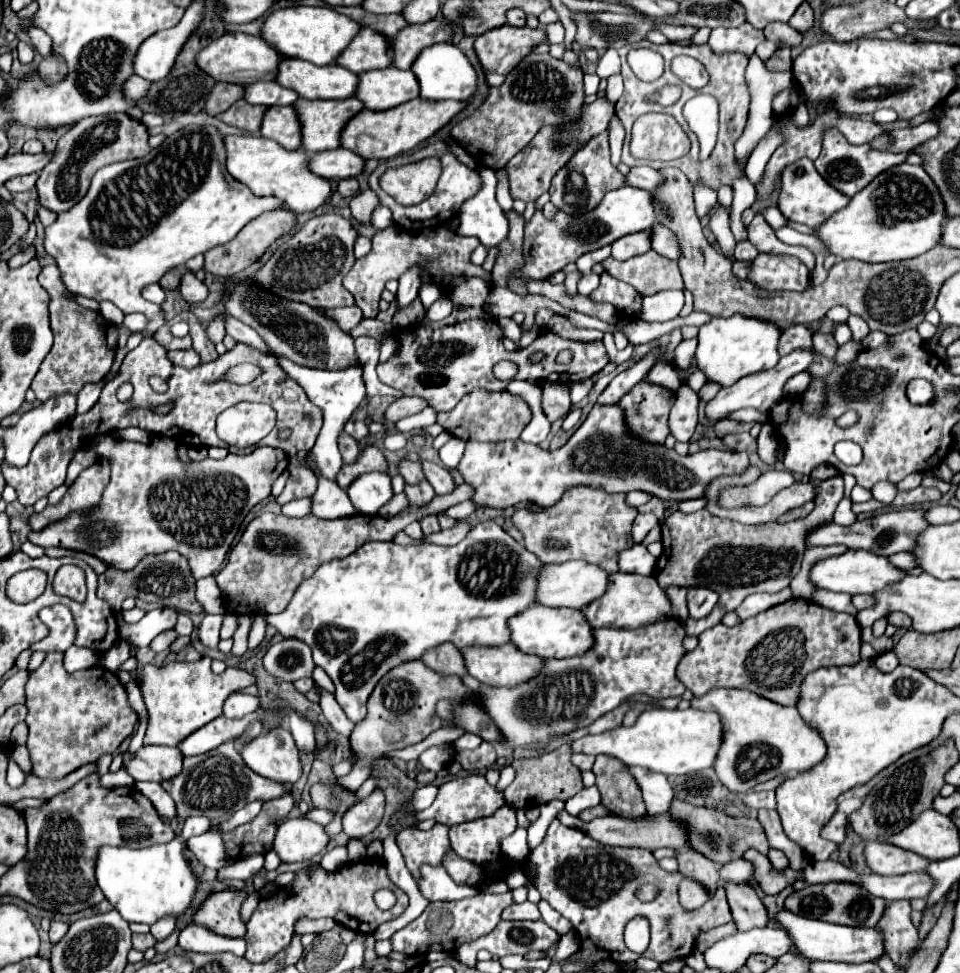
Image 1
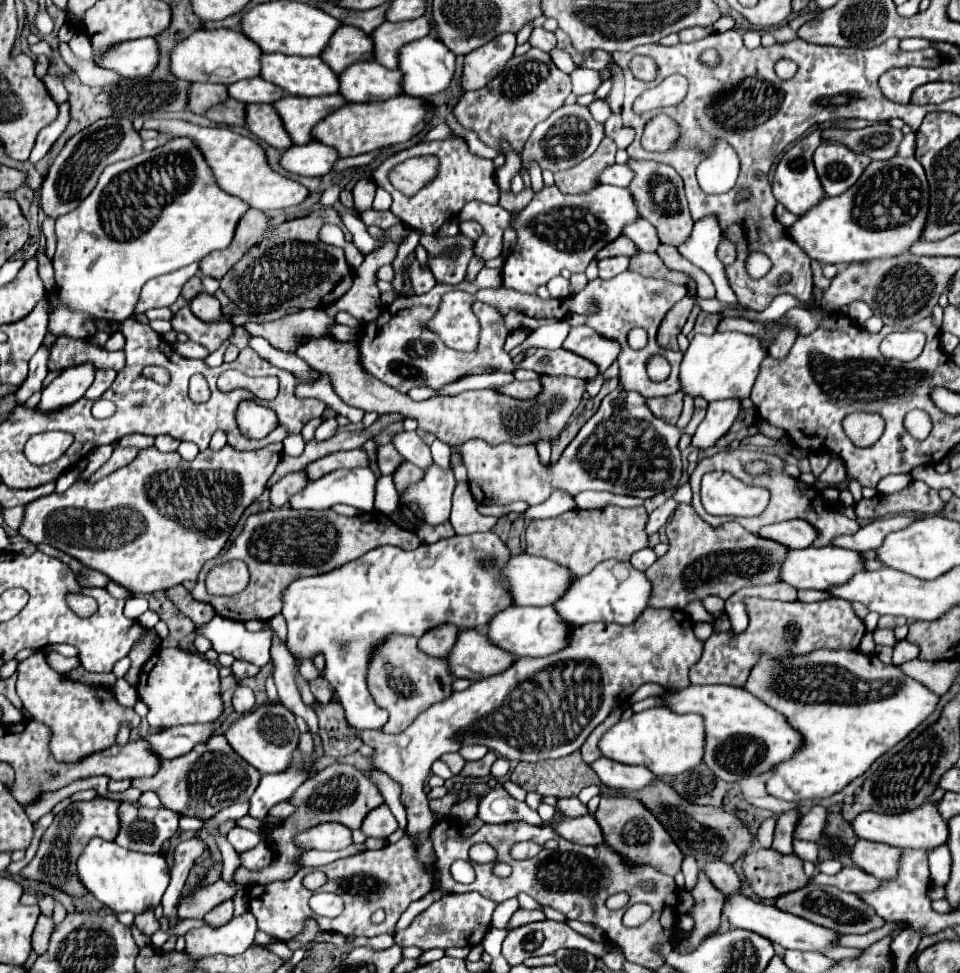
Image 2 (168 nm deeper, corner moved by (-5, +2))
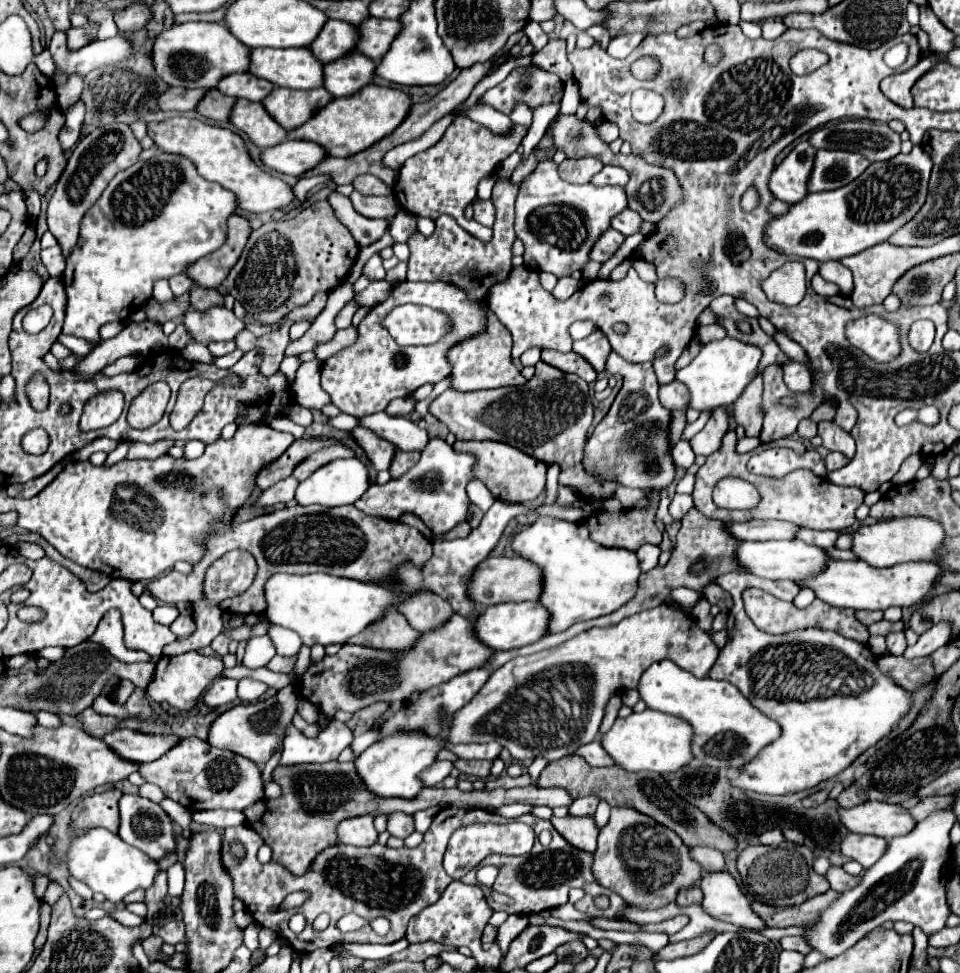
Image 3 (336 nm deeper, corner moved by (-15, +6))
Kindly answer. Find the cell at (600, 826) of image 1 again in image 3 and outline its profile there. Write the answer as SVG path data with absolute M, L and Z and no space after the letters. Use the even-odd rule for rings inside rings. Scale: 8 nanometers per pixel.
M566 815L564 819L552 817L550 819L554 829L576 849L584 849L586 853L596 851L596 837L598 837L598 827L594 825L592 817L572 817Z

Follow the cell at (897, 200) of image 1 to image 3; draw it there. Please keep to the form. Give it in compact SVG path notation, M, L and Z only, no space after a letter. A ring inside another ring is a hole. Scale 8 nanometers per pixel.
M918 145L908 155L900 153L892 161L872 163L856 181L842 189L808 193L804 201L776 215L764 231L764 243L784 255L800 255L818 263L850 257L876 243L884 243L924 205L930 171L932 159Z

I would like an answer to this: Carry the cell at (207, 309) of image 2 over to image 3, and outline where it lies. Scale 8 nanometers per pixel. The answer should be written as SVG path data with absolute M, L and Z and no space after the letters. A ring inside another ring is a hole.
M212 307L204 313L188 309L182 321L188 335L202 345L210 345L214 341L234 341L244 329L244 323L226 307Z

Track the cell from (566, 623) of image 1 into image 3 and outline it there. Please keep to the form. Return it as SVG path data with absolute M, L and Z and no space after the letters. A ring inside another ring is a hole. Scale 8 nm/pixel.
M522 601L522 603L500 603L490 605L486 611L482 611L474 621L474 633L476 639L482 641L486 647L494 651L506 651L530 645L546 635L550 613L538 605L538 601Z

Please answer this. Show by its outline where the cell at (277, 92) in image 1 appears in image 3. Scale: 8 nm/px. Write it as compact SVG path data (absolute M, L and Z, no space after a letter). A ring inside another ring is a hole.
M232 73L228 77L222 77L216 85L216 89L224 95L236 97L236 99L248 99L248 101L262 101L274 85L270 81L258 79L250 73Z

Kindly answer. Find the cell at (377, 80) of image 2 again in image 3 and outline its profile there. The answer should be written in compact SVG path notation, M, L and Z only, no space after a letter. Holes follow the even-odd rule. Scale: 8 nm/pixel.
M352 51L332 63L324 65L324 89L334 97L346 97L372 83L376 63L370 57Z

